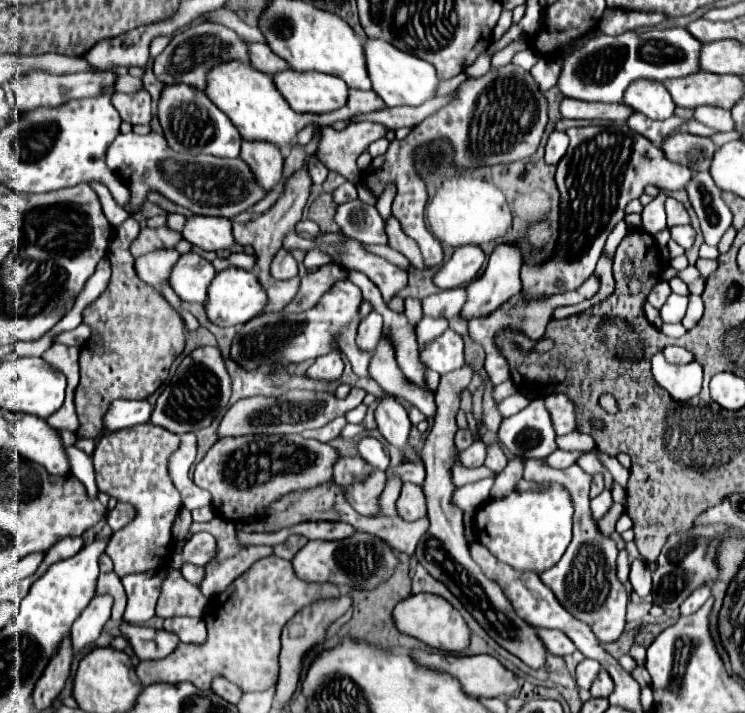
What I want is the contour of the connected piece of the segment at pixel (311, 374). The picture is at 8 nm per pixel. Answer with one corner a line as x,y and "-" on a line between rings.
334,344
332,350
320,358
308,368
306,376
308,378
320,378
320,380
338,380
342,376
344,362
340,358
340,348

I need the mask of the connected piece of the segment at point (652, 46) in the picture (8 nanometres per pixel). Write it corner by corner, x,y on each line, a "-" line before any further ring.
664,28
662,32
648,32
648,36
634,30
618,36
600,34
590,38
580,48
562,56
562,70
558,76
558,90
576,100
586,102
622,102
628,84
636,80
666,80
698,72
700,42
690,36
686,28

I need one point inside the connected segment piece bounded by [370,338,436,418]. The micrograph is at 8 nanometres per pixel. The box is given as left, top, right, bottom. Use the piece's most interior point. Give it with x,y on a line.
383,368

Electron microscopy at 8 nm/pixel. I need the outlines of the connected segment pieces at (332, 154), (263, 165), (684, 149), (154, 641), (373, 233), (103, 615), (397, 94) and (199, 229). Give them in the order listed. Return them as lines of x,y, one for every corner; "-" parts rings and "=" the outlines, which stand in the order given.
352,122
342,132
326,126
322,130
322,140
316,150
316,156
328,170
334,170
348,178
350,182
360,182
360,170
356,166
358,156
374,140
386,134
386,126
376,122
=
242,142
240,158
250,166
256,182
270,192
284,174
284,156
282,152
268,142
=
674,134
662,142
662,150
668,160
688,166
694,172
710,170
712,156
716,152
716,144
710,138
694,136
694,134
=
124,624
122,632
128,638
130,646
134,648
134,652
140,660
166,658
180,644
178,636
174,632
168,632
168,630
156,630
156,628
134,626
134,624
126,626
=
360,200
340,204
334,220
344,234
356,236
364,244
388,244
386,224
374,206
362,204
=
94,596
88,608
82,612
82,616
72,626
72,650
74,654
82,652
86,646
92,646
96,638
100,636
104,624
110,620
112,610
112,596
=
368,40
364,44
366,52
366,66
368,76
372,80
372,90
384,100
386,106
420,106
432,98
436,98
438,90
438,76
436,68
412,54
400,52
398,48
392,48
392,44
382,40
=
190,216
182,236
202,250
226,250
236,246
228,218

